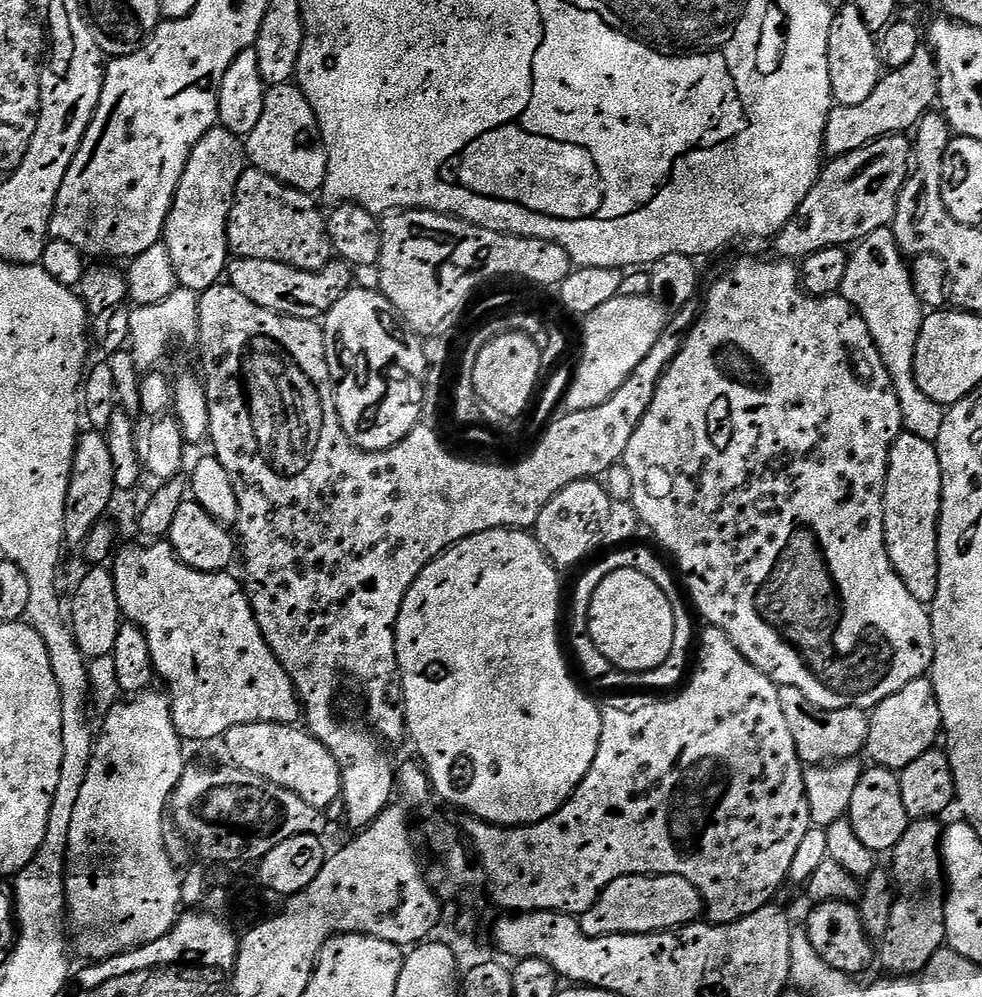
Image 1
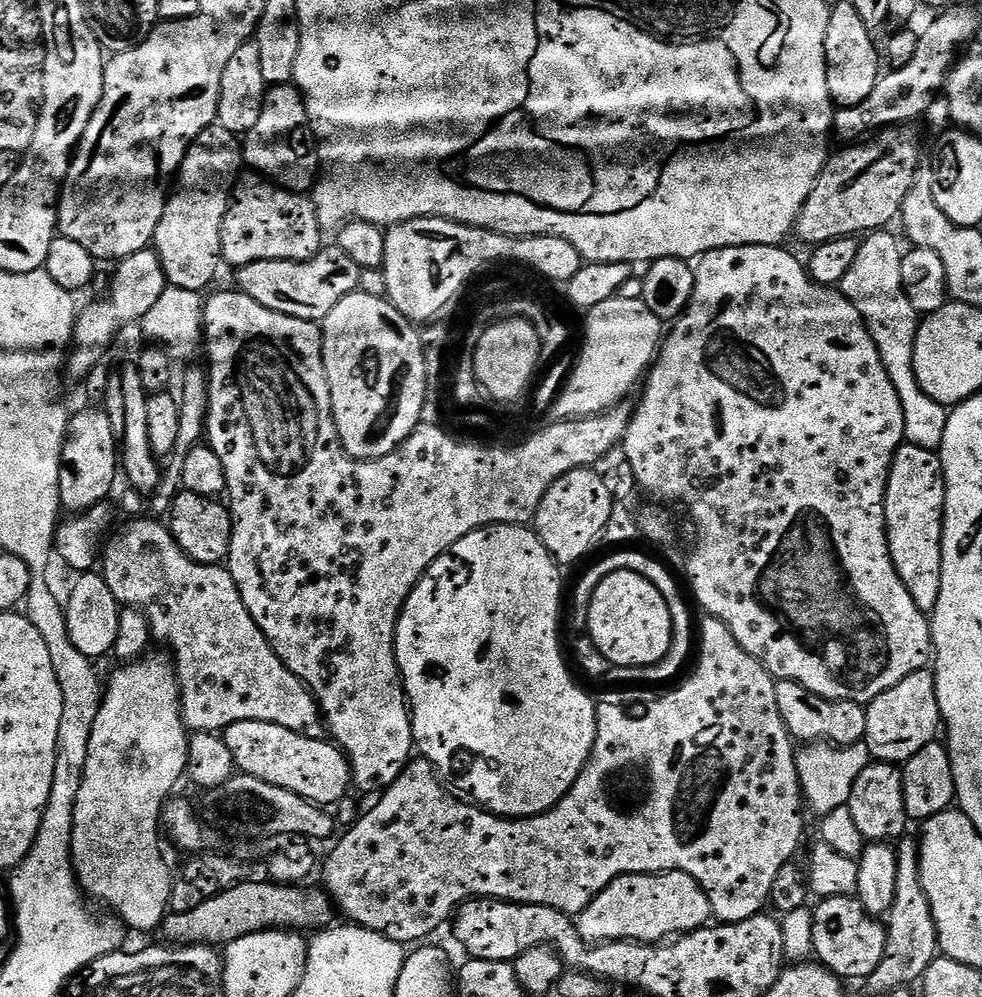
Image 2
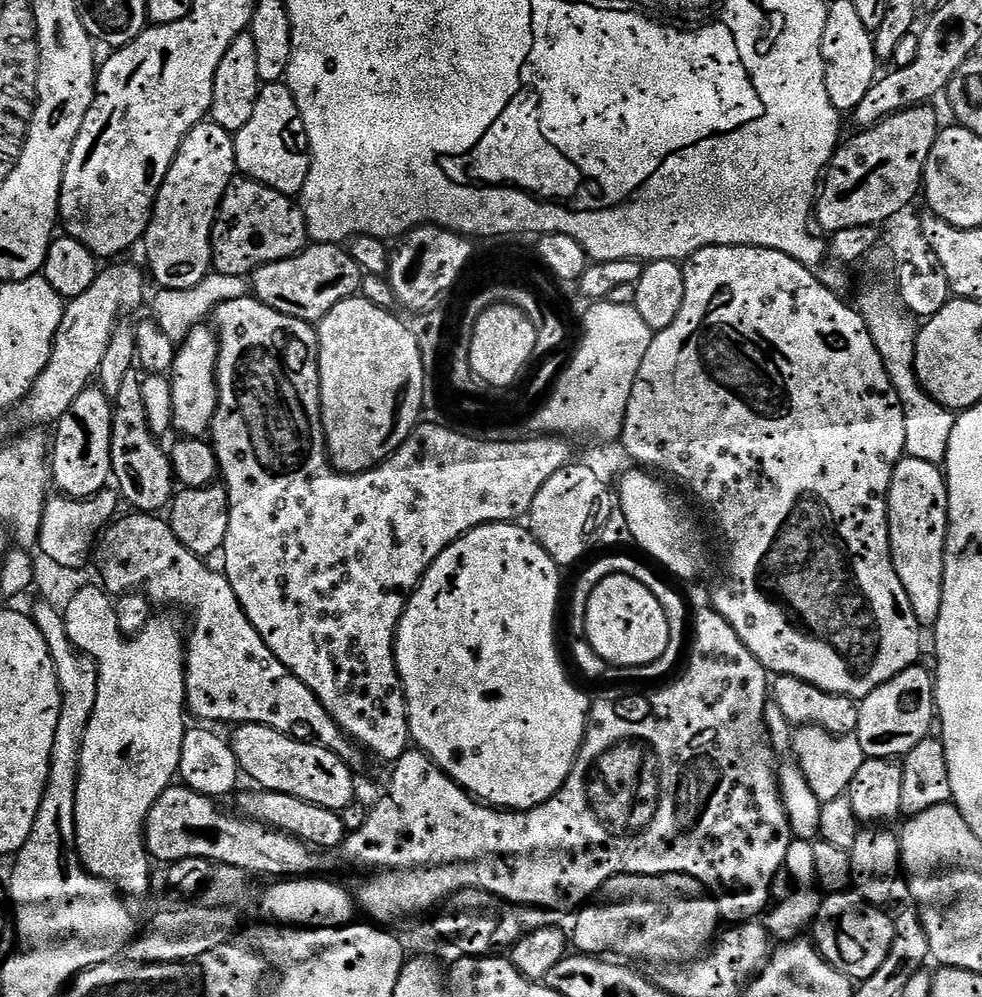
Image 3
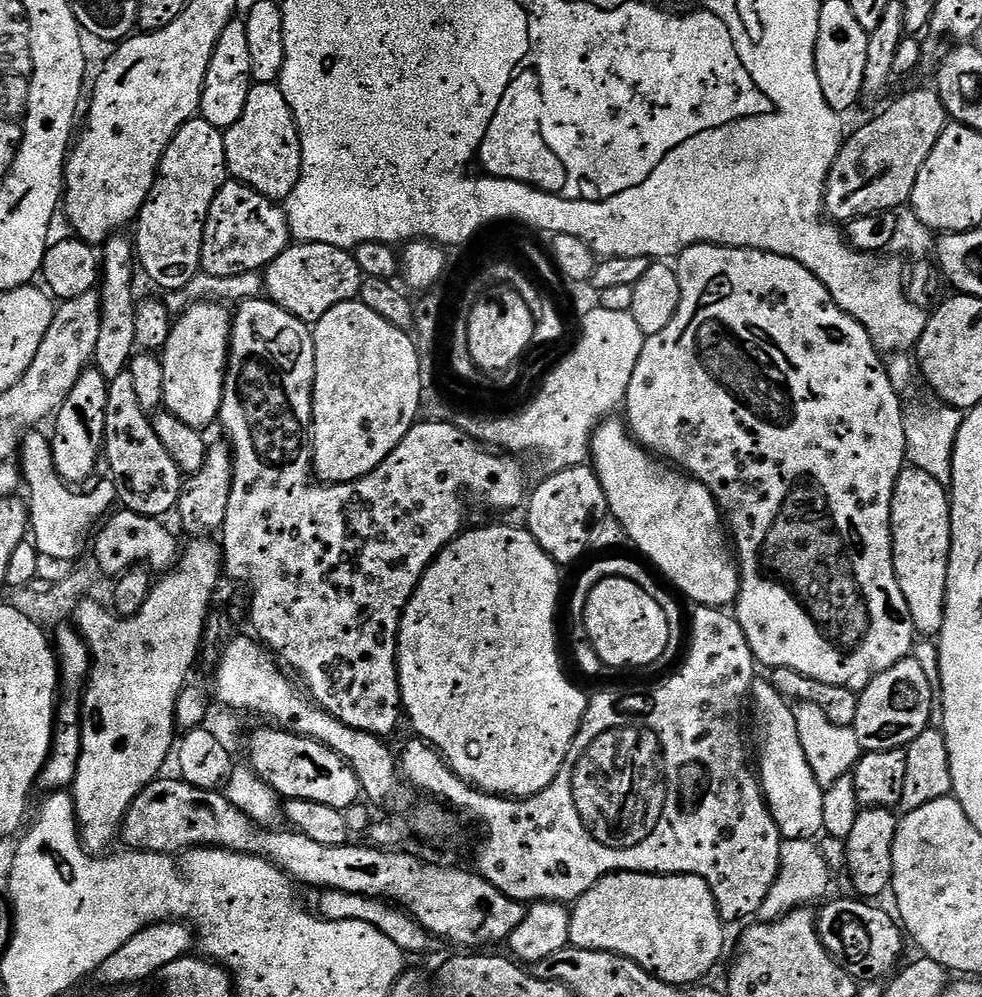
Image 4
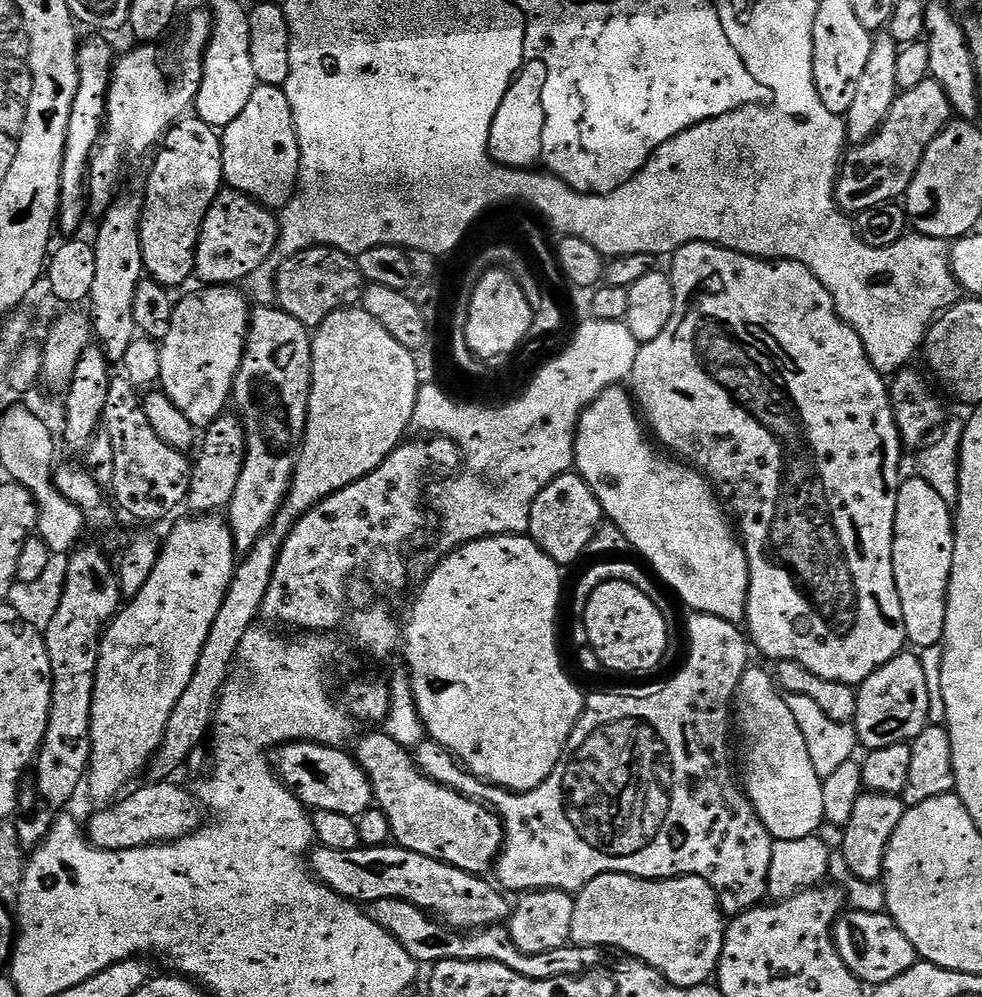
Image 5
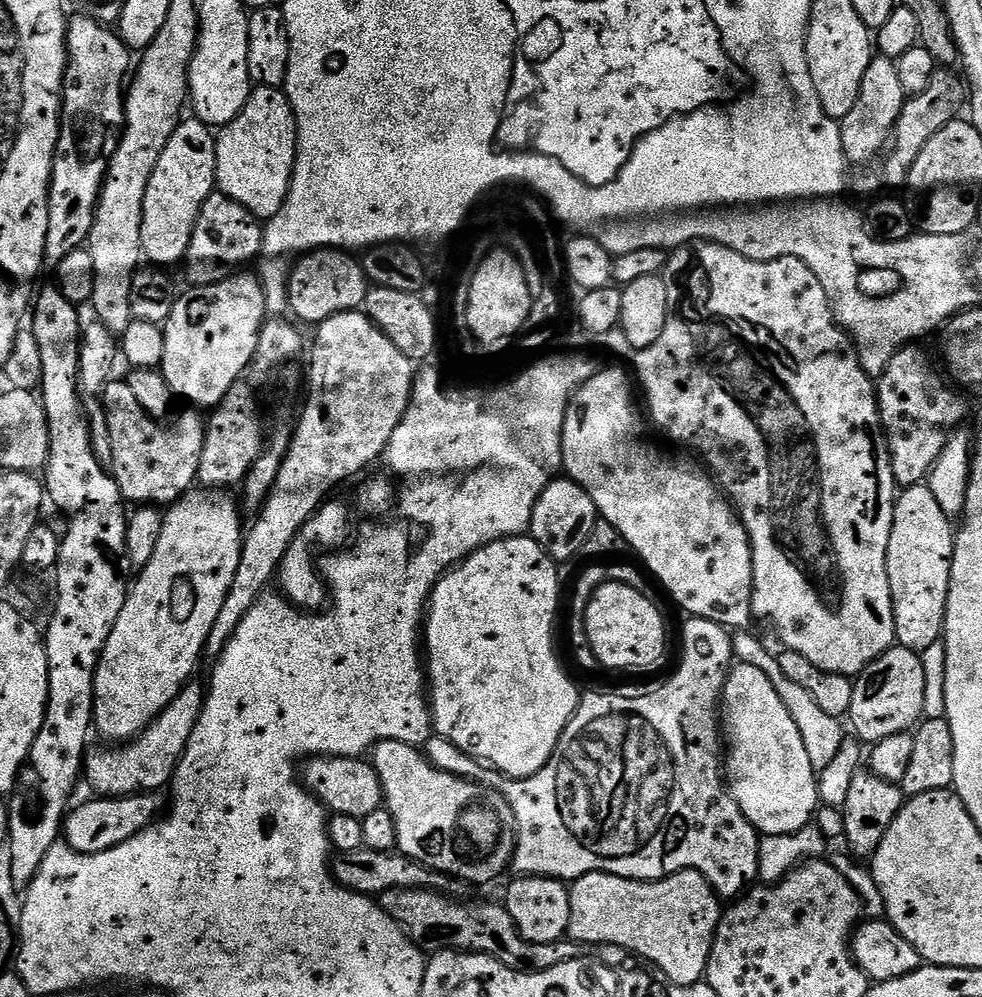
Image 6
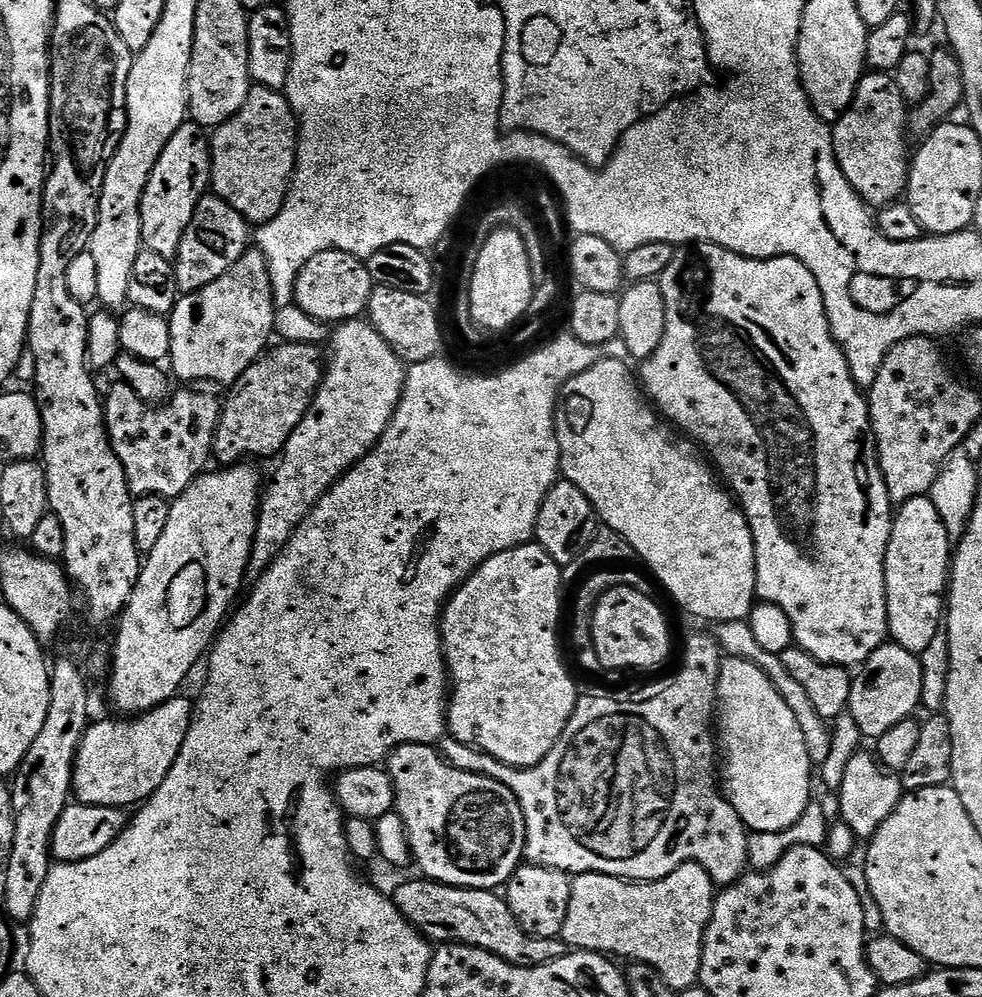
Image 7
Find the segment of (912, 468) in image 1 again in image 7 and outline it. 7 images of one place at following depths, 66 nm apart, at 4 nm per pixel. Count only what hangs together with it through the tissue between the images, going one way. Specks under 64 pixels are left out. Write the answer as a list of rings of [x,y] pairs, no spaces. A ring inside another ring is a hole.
[[[931,495],[910,498],[895,509],[890,542],[886,546],[884,577],[888,634],[898,646],[922,653],[930,646],[934,634],[942,631],[953,556],[953,541],[948,539],[938,510],[934,510]]]

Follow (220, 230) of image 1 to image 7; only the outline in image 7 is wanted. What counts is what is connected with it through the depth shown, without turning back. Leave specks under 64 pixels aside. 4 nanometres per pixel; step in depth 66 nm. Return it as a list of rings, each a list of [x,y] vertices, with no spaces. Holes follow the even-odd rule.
[[[186,122],[176,131],[174,138],[166,142],[166,150],[162,150],[150,174],[150,182],[146,182],[140,207],[143,247],[162,254],[162,258],[175,261],[182,234],[186,232],[186,226],[190,226],[190,218],[194,218],[198,202],[209,191],[211,178],[212,145],[209,133],[195,122]]]

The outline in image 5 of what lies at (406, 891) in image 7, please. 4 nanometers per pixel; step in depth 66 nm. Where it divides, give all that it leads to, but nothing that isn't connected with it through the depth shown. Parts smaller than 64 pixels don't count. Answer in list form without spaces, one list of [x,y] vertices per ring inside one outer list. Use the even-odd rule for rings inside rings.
[[[382,898],[367,905],[368,917],[378,922],[398,943],[414,958],[417,965],[434,966],[443,960],[489,960],[498,962],[526,978],[545,980],[559,976],[579,976],[588,974],[591,968],[600,964],[601,949],[590,948],[582,944],[566,943],[558,949],[546,950],[545,953],[523,953],[514,944],[509,929],[504,926],[461,930],[452,928],[443,920],[398,898]]]

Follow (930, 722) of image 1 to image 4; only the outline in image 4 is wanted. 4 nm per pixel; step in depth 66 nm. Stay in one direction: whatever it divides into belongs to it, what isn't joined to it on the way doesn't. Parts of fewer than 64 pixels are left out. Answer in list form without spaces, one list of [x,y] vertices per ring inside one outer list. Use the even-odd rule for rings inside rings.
[[[909,658],[890,666],[890,670],[878,674],[878,678],[874,678],[870,686],[859,693],[859,697],[854,727],[864,752],[907,749],[908,744],[914,742],[914,738],[918,738],[918,734],[925,732],[933,723],[934,689],[919,659]]]

